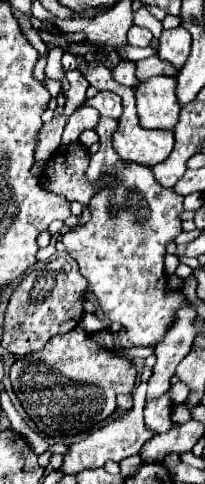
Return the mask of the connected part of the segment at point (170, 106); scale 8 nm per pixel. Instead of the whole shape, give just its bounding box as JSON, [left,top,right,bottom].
[136,77,180,129]

